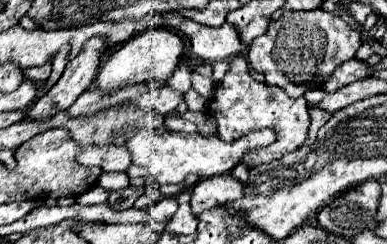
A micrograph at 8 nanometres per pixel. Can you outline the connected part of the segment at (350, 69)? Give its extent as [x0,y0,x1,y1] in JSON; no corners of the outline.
[322,60,370,92]

